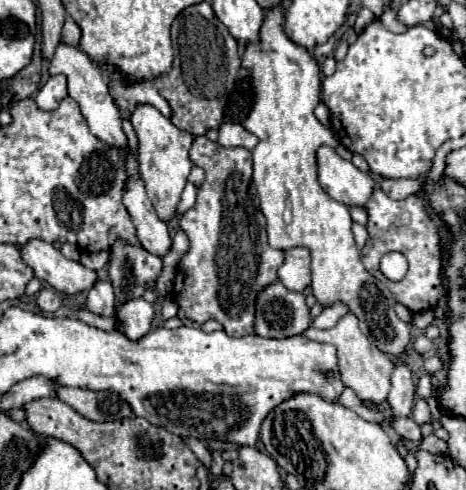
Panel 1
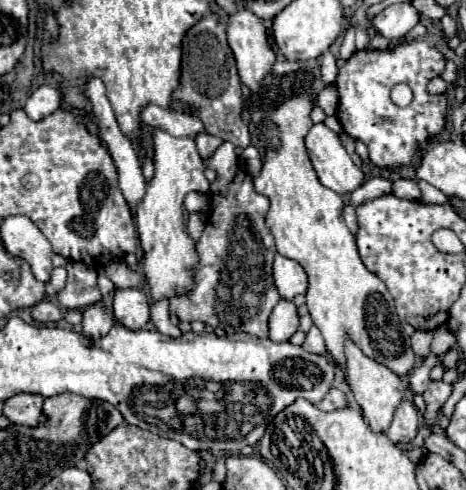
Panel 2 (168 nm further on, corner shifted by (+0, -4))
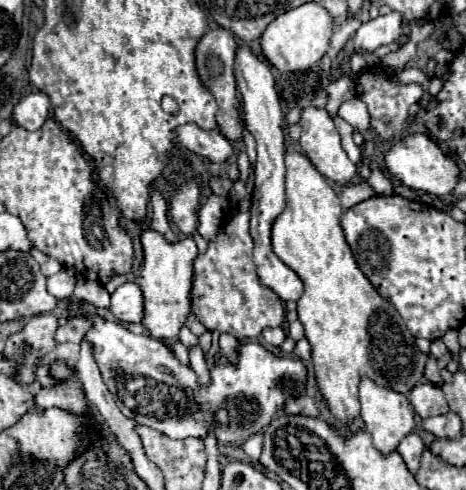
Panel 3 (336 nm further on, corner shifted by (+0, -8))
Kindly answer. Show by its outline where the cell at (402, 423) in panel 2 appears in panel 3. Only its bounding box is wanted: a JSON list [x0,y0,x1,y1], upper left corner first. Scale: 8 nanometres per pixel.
[398,432,424,474]

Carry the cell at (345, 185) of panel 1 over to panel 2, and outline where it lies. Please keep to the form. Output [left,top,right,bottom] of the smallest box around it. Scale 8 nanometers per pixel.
[306,124,364,194]

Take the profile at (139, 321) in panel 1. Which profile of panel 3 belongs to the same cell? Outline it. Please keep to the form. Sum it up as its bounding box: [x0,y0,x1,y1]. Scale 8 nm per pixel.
[110,282,144,322]

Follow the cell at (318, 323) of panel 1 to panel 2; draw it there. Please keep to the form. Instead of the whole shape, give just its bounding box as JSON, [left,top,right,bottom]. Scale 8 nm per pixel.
[302,326,326,354]

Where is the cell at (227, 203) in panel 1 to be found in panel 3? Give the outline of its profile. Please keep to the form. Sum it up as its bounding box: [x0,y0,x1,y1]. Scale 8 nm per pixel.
[192,200,286,342]

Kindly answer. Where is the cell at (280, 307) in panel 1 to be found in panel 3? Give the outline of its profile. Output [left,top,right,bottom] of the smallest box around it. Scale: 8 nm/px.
[262,328,286,346]

